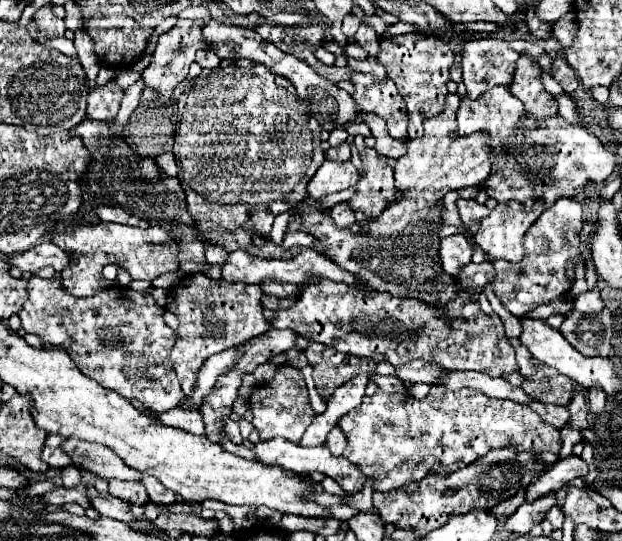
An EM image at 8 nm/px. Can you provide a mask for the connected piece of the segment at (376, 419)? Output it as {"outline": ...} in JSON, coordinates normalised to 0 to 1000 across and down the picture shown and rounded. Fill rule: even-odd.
{"outline":[[[693,713],[693,725],[686,736],[670,739],[658,728],[622,728],[609,721],[600,732],[587,732],[584,747],[555,765],[545,776],[545,791],[558,802],[558,828],[555,847],[564,850],[564,858],[577,861],[587,880],[619,880],[632,884],[632,902],[645,902],[648,895],[661,887],[677,887],[690,872],[699,876],[725,876],[732,865],[744,865],[764,847],[773,847],[789,828],[805,824],[831,824],[834,832],[857,832],[857,835],[899,835],[902,832],[902,806],[899,791],[879,784],[863,762],[857,762],[850,750],[834,750],[822,739],[799,739],[783,736],[780,728],[770,728],[770,721],[741,717],[741,721],[719,721],[712,713]]]}

